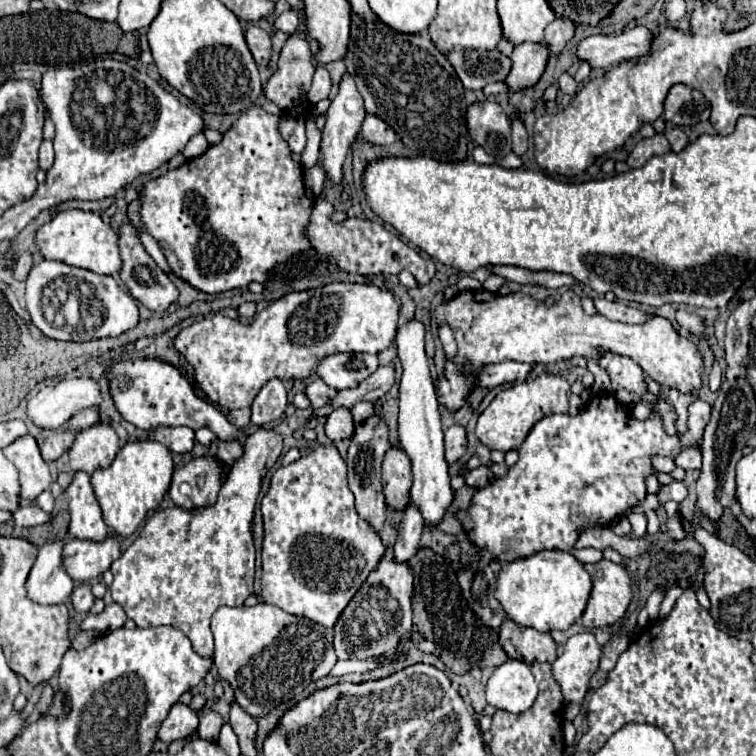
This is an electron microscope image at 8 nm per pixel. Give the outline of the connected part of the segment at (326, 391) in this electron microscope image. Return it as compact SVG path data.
M311 379L305 387L305 395L311 401L311 407L323 407L337 395L337 391L325 385L321 379Z

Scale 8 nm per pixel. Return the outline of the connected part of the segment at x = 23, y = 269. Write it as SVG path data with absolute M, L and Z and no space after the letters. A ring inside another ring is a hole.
M23 253L21 259L19 259L19 261L15 263L15 267L13 267L15 277L17 277L17 279L25 279L27 273L29 273L29 269L31 269L31 255L29 255L29 253Z

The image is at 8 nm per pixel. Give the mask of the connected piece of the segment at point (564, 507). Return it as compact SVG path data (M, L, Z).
M595 395L575 417L549 415L541 419L519 447L517 465L489 487L477 489L473 505L467 511L461 511L459 519L467 529L467 537L493 553L499 563L509 563L543 549L571 551L583 529L613 523L645 497L645 477L655 473L651 455L675 457L679 451L679 435L669 437L657 415L651 415L647 421L637 421L615 397Z

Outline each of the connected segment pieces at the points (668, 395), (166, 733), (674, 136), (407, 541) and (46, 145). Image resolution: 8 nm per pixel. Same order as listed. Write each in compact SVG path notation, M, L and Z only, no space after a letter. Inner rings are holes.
M661 387L661 393L663 393L663 397L675 407L675 411L677 411L677 415L679 415L679 419L677 419L677 429L679 429L679 435L681 433L685 433L685 421L687 421L687 407L689 407L689 403L693 401L693 399L697 399L697 393L693 391L693 393L689 393L689 395L683 395L683 393L679 393L677 389L667 389L667 387Z
M175 703L167 715L167 719L161 723L157 731L157 739L163 743L171 743L175 739L187 739L197 733L199 717L195 711L189 709L189 705Z
M673 127L673 129L665 131L665 135L667 135L667 139L669 139L669 143L671 143L671 149L673 149L675 153L679 153L681 149L685 149L685 145L689 143L687 135L685 135L679 127Z
M409 505L399 525L399 535L395 541L395 561L407 563L417 553L421 533L423 533L423 517L413 505Z
M43 141L41 149L39 149L39 167L43 171L47 171L53 165L53 143L51 141Z

